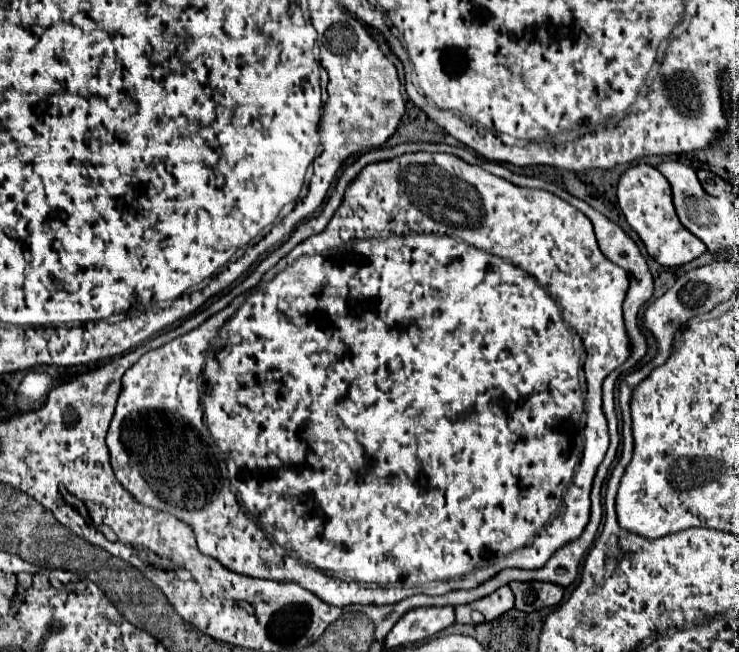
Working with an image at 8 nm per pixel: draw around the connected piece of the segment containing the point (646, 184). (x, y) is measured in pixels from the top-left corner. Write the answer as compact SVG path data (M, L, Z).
M641 163L641 165L627 169L619 179L617 197L619 197L619 207L621 207L627 223L633 227L633 231L645 243L647 253L657 263L661 263L665 267L679 267L679 265L685 265L685 263L697 259L699 255L703 255L707 251L705 243L681 225L677 213L675 213L675 207L673 207L671 185L655 167Z

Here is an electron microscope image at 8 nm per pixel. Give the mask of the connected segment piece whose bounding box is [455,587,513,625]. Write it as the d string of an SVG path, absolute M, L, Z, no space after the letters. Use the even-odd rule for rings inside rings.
M501 587L489 597L483 597L481 601L473 601L469 605L459 605L455 607L455 619L457 623L467 623L467 625L479 625L479 623L489 623L497 619L499 615L507 613L513 609L513 593L509 587Z

